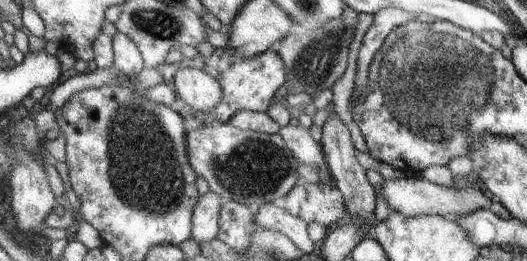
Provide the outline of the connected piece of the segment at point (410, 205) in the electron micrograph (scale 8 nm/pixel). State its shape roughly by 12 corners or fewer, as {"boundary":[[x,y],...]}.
{"boundary":[[385,180],[390,209],[407,217],[471,215],[491,207],[479,189]]}

